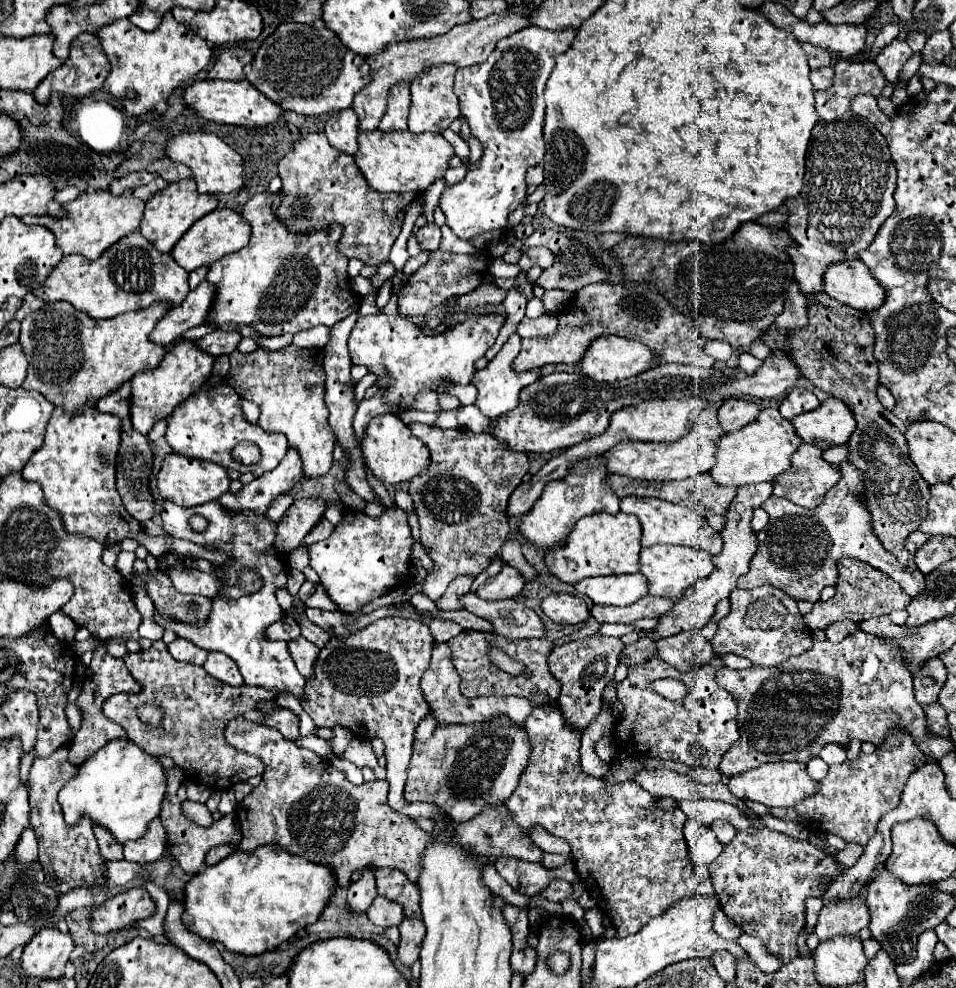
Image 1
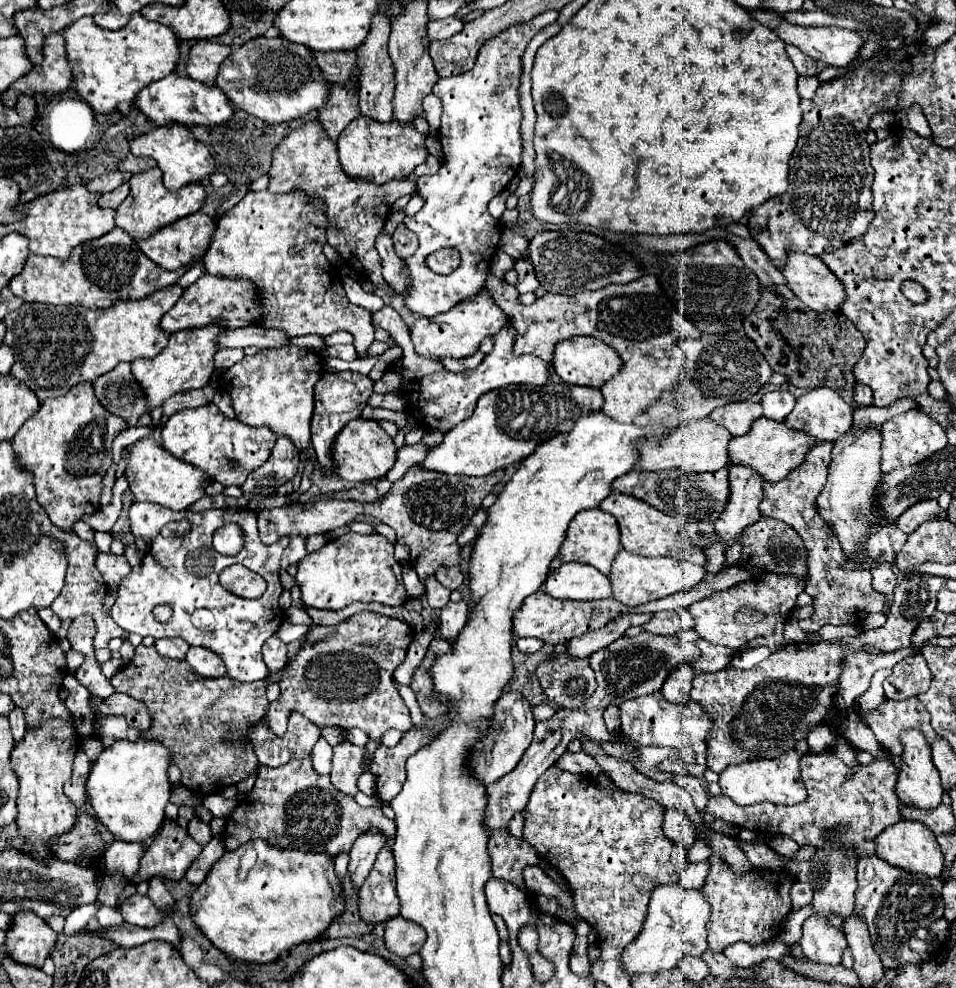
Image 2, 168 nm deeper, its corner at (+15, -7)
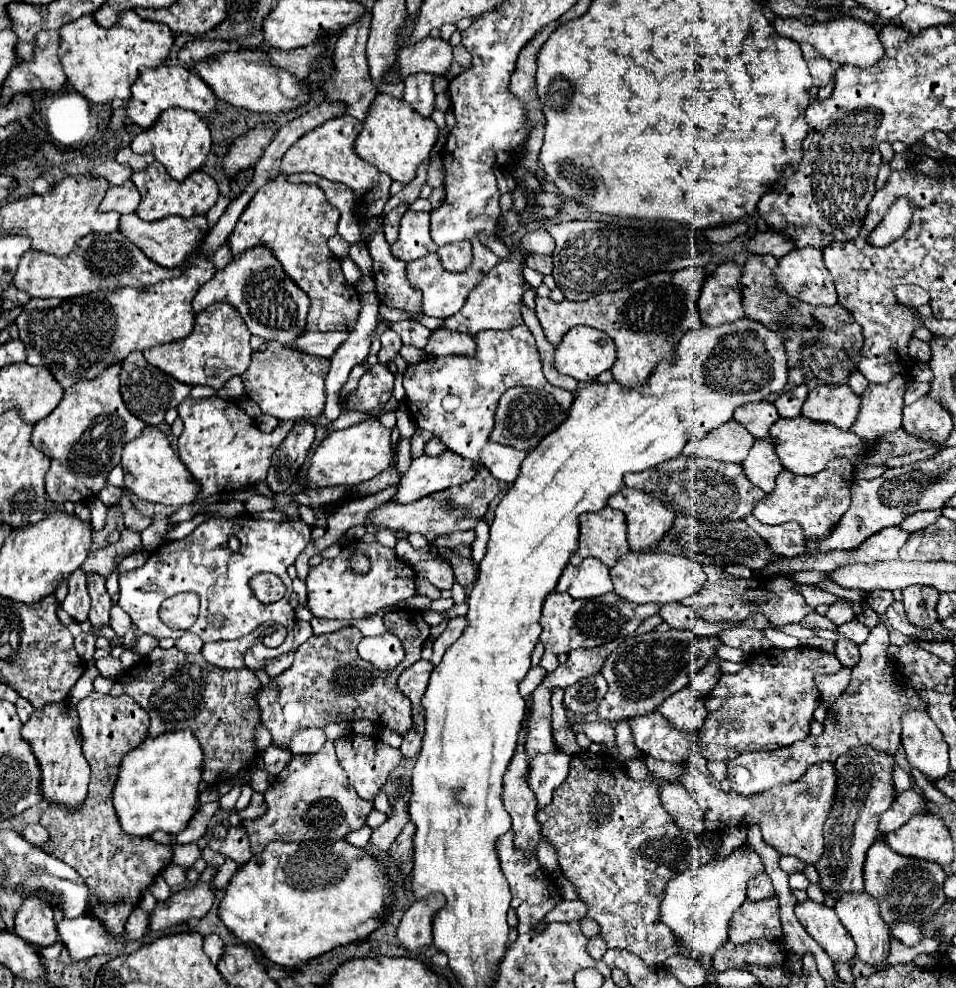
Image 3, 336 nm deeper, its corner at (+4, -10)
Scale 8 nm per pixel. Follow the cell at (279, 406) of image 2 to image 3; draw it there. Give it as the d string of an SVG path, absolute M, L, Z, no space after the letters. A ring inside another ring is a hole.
M272 341L268 343L266 351L256 351L252 355L252 363L240 375L240 379L244 383L244 393L260 407L262 413L280 421L318 419L324 415L324 379L328 375L328 367L330 361L324 357L288 351L288 347L282 343Z

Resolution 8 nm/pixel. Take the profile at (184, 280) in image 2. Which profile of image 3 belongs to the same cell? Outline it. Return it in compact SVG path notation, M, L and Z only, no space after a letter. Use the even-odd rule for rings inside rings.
M224 243L213 255L213 261L217 270L223 269L232 260L232 254L228 243Z

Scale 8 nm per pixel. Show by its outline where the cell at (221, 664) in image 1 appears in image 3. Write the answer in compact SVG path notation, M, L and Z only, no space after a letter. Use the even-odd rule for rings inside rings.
M254 633L238 641L216 641L202 647L202 657L220 669L242 669L244 653L254 645Z

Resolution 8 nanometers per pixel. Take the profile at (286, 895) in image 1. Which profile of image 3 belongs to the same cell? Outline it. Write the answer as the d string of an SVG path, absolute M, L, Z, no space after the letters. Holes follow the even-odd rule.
M272 841L260 855L252 855L248 863L238 867L224 889L218 917L240 941L254 943L272 963L296 967L298 963L310 961L334 947L348 945L378 929L384 919L384 893L388 889L380 863L364 849L346 841L336 841L332 845L320 845L318 841L300 845Z

